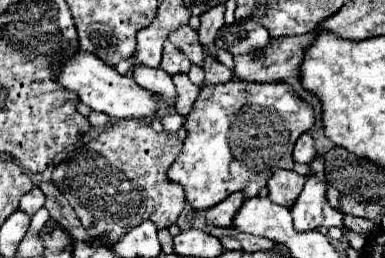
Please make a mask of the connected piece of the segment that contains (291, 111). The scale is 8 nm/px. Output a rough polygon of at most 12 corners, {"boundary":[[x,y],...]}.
{"boundary":[[288,83],[202,87],[168,169],[198,211],[292,169]]}

